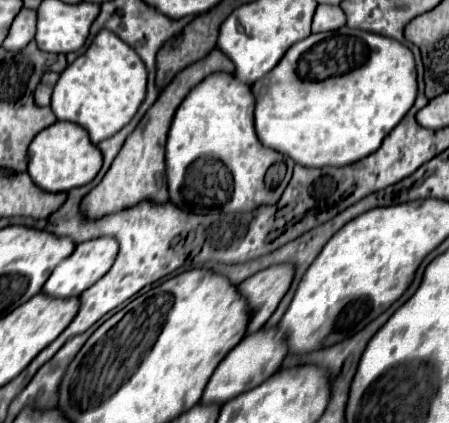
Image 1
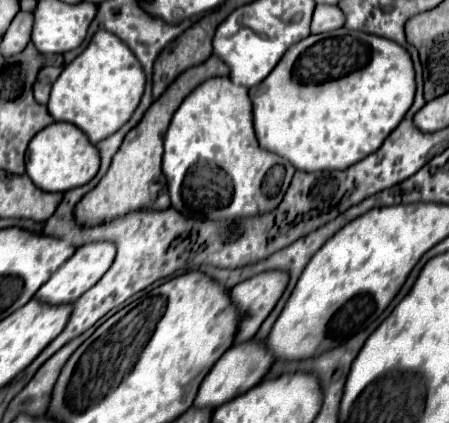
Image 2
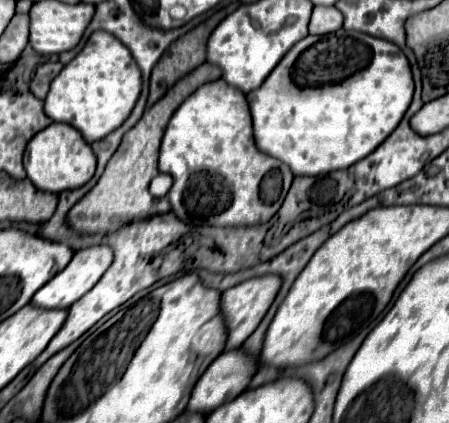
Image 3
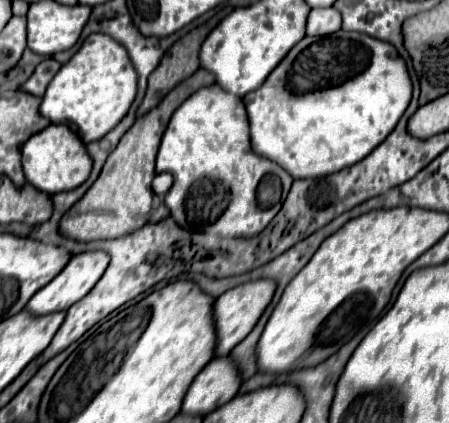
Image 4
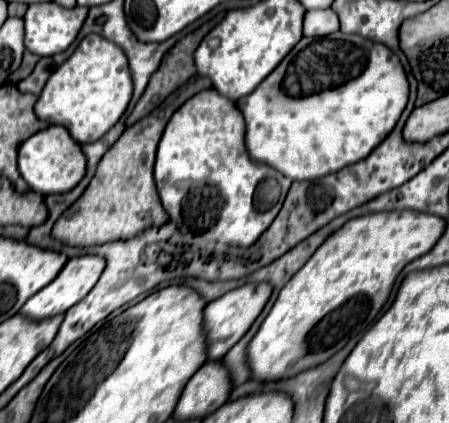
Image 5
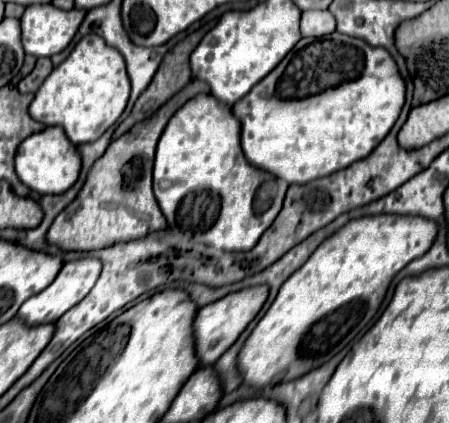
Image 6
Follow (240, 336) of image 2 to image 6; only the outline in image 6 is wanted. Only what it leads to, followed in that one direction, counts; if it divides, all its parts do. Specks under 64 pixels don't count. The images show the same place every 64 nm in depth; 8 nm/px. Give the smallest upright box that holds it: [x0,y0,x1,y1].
[194,286,268,366]

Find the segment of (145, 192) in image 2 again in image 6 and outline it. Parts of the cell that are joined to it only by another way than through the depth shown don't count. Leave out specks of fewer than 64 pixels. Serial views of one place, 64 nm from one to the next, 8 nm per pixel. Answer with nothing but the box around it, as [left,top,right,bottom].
[48,80,208,250]

